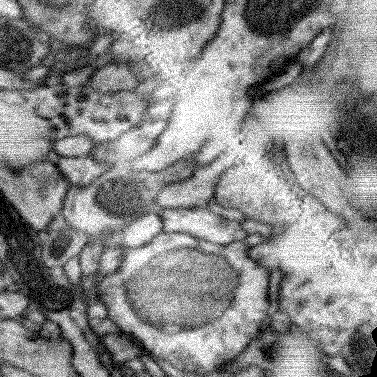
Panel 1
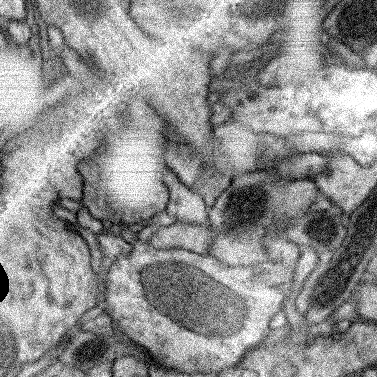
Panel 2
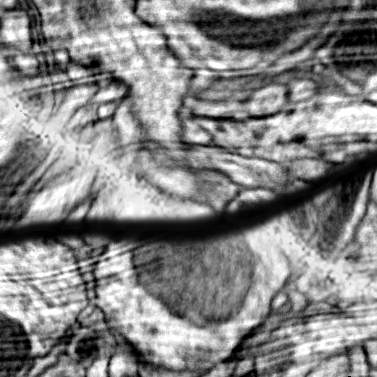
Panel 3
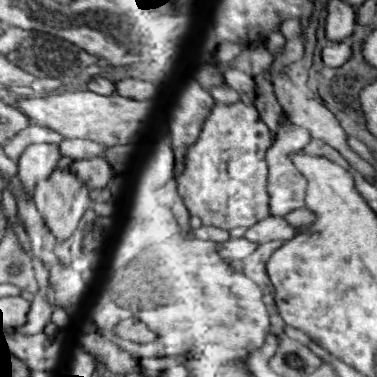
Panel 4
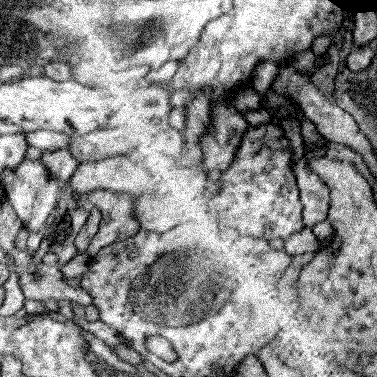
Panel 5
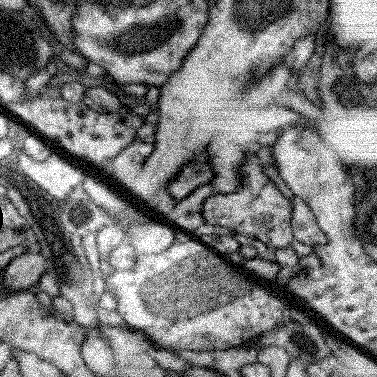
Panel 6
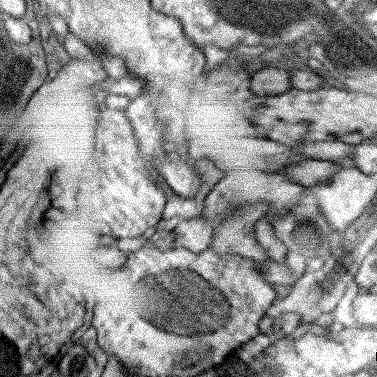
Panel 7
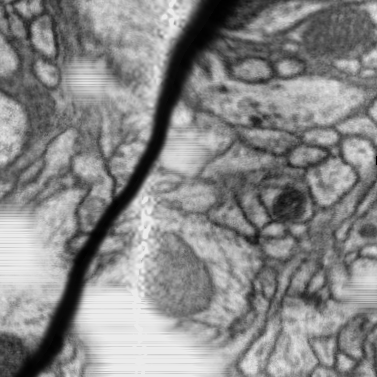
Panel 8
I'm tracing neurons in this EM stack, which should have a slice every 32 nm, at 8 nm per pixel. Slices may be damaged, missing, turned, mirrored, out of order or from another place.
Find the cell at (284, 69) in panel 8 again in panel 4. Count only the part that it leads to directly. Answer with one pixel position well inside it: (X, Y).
(100, 86)

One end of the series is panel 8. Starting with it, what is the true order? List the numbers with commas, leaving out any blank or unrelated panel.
8, 4, 5, 7, 3, 2, 6, 1

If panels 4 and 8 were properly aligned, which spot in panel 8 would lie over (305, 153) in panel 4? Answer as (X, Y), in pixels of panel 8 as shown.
(78, 182)

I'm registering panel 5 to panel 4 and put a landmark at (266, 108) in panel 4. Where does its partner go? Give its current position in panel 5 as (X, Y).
(292, 122)

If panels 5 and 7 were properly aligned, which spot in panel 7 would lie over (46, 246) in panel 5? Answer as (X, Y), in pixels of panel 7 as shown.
(321, 248)

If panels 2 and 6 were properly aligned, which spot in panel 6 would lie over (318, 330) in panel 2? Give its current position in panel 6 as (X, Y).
(64, 306)

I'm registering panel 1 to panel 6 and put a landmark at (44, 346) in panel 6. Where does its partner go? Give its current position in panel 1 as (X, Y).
(34, 363)

